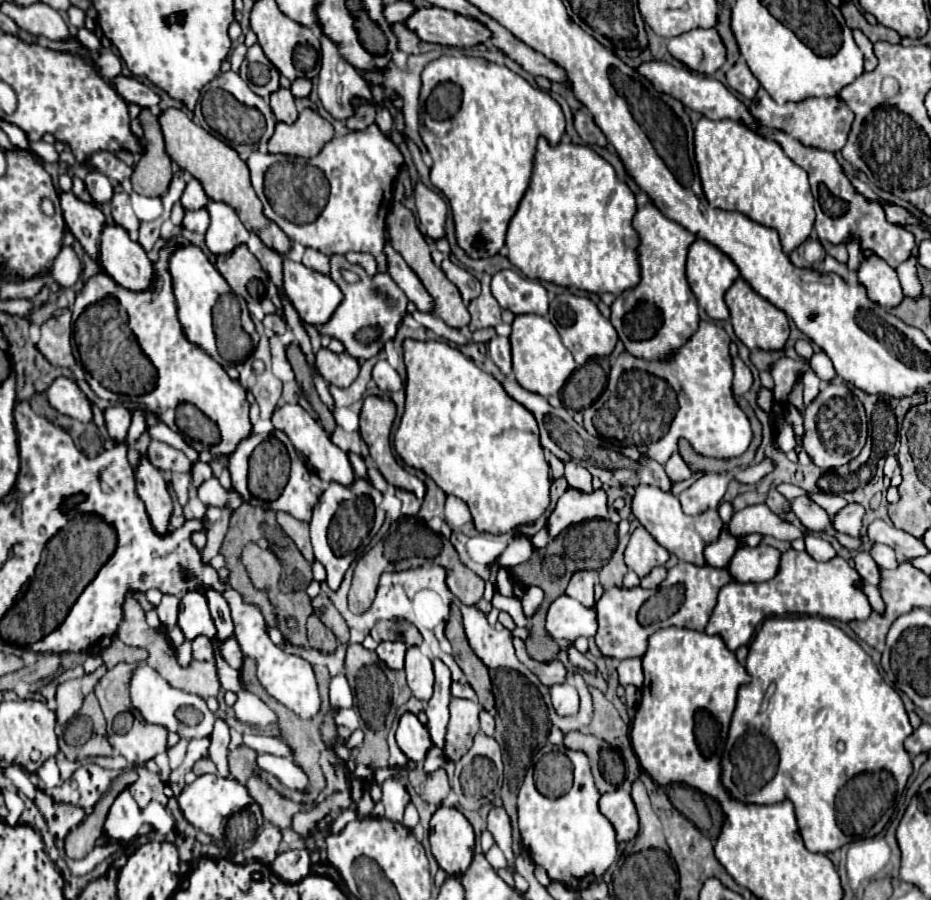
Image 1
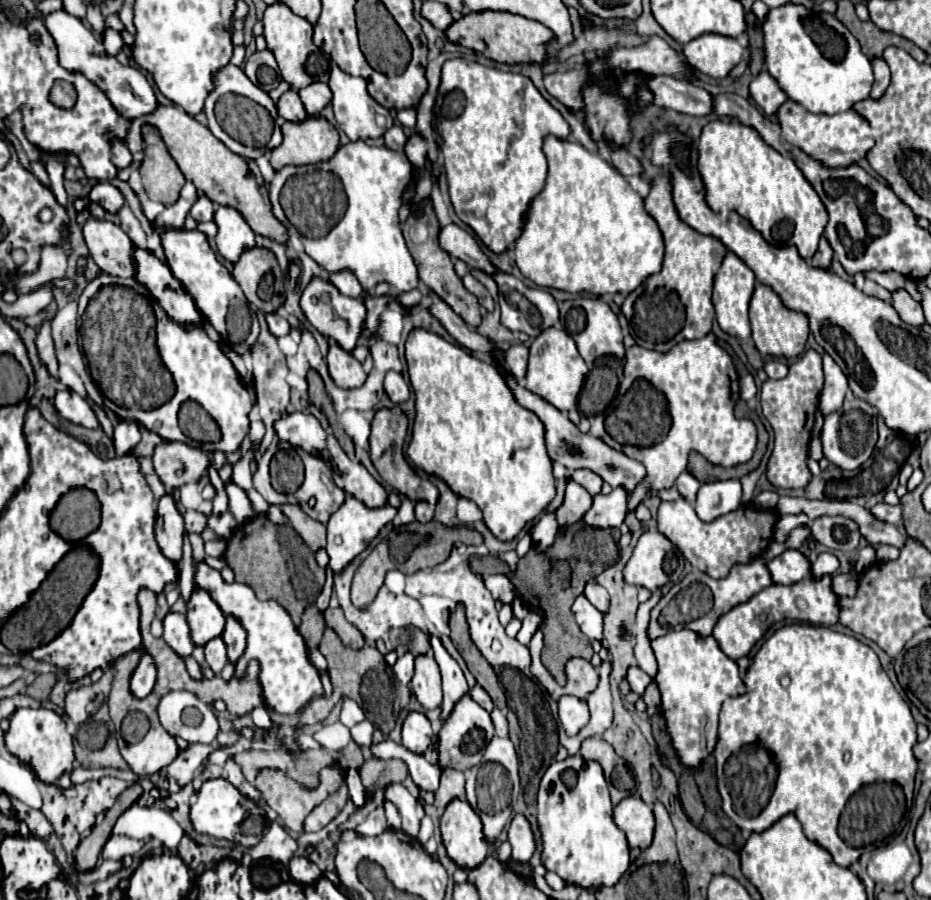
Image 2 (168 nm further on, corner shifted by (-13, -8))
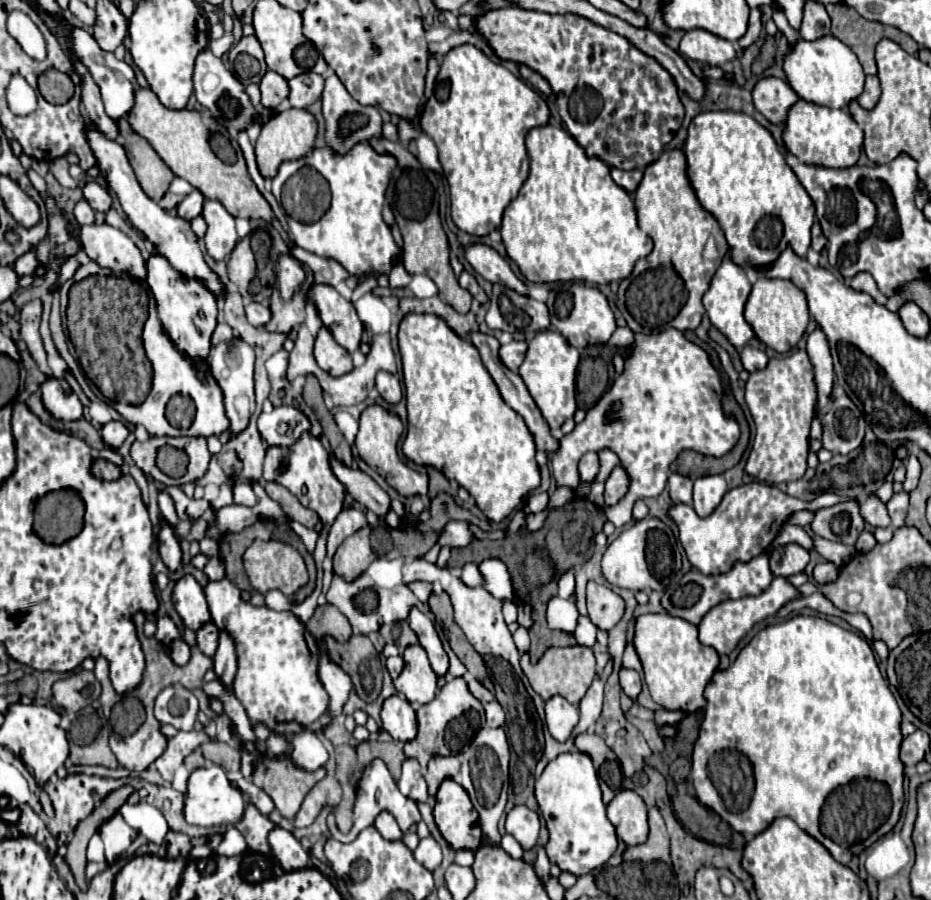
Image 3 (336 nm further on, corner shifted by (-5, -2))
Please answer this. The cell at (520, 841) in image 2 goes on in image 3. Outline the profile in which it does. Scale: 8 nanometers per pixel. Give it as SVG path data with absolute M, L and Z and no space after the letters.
M516 805L506 817L506 833L510 833L522 849L532 849L538 839L540 821L534 811L524 805Z

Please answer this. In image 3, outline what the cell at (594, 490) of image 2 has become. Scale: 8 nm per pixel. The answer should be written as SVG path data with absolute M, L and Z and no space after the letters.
M586 453L578 463L578 473L580 473L582 483L592 483L594 477L598 475L598 455Z

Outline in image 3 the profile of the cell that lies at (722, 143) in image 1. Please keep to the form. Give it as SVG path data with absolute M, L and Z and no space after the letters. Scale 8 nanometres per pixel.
M706 111L692 119L684 155L690 185L700 205L718 219L738 265L764 269L788 245L806 257L814 203L768 129L746 113Z

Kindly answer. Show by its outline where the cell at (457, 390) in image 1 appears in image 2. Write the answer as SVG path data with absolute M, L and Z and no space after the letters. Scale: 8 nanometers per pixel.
M412 329L406 341L406 363L416 395L412 441L406 449L414 467L436 475L460 497L474 501L484 513L484 523L502 541L514 539L526 523L540 515L556 495L552 461L544 445L544 425L532 411L512 399L510 387L492 363L480 361L428 329Z

